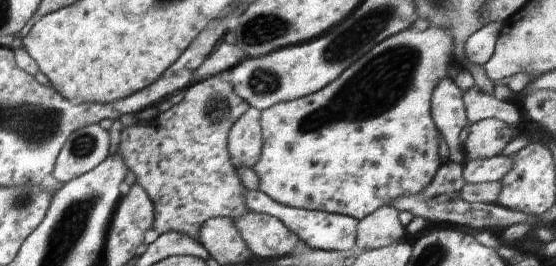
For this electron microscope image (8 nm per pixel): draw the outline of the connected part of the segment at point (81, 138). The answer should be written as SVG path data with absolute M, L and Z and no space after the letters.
M90 124L73 131L57 157L52 175L61 183L68 183L95 167L109 156L111 135L98 124Z

